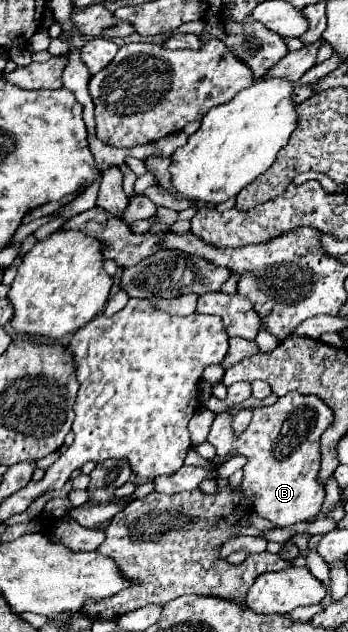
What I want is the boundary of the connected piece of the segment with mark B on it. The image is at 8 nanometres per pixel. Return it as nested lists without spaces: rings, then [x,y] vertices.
[[[288,393],[270,407],[254,409],[252,423],[240,437],[232,435],[232,417],[228,413],[216,415],[208,443],[214,445],[216,455],[238,451],[238,455],[248,459],[244,465],[242,489],[254,495],[254,511],[278,527],[290,527],[316,517],[324,503],[324,485],[318,483],[320,437],[332,421],[332,409],[316,395]]]

